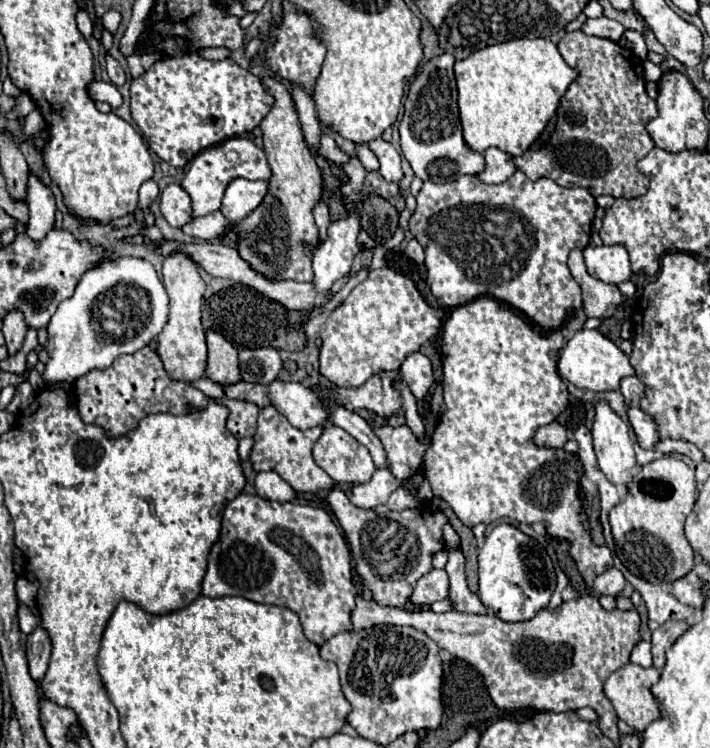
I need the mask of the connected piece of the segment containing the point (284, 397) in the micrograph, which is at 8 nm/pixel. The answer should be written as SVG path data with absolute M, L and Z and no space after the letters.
M276 378L268 384L268 398L272 406L298 430L308 430L328 420L324 406L320 406L320 398L300 382L284 382Z

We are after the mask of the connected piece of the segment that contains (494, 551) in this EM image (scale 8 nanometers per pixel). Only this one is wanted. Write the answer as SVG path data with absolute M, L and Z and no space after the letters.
M498 524L478 552L478 596L500 620L522 622L548 606L556 574L546 550L510 524Z

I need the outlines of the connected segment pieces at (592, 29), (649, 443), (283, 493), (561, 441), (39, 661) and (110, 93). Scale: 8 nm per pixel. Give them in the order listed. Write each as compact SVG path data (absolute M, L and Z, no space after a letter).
M606 16L602 18L594 18L594 20L586 20L586 24L582 26L584 32L592 34L592 36L600 36L600 38L610 38L610 40L620 40L620 36L624 34L624 26L616 20L610 20Z
M628 406L628 420L634 426L638 444L648 450L654 448L654 444L660 440L656 434L656 422L652 422L652 418L648 418L648 414L644 414L638 406Z
M258 472L254 486L256 486L256 494L266 500L290 502L296 498L294 488L284 478L280 478L276 472Z
M550 422L542 428L536 430L534 442L538 446L548 446L548 448L562 448L568 442L568 428L564 428L558 422Z
M38 626L38 628L28 636L28 642L26 642L30 676L32 676L36 682L38 682L40 678L44 678L44 674L46 674L46 670L48 670L50 650L52 650L52 642L50 642L50 638L48 638L48 632Z
M92 80L88 86L88 94L92 100L106 100L112 108L118 108L122 104L122 96L116 90L116 86L104 80Z

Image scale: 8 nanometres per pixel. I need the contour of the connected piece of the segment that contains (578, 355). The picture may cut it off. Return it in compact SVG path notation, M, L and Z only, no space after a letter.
M578 330L572 340L560 352L558 372L562 378L572 382L576 388L592 392L612 392L620 388L620 380L634 374L634 368L628 362L628 356L598 330Z

